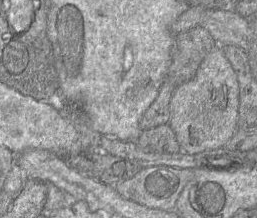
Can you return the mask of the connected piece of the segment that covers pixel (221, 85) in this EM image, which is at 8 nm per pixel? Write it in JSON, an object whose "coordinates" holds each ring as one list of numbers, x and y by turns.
{"coordinates":[[216,45,203,59,195,76,175,87,169,112,169,125,181,152,196,154,225,147,238,130,239,85,237,75,221,46]]}

